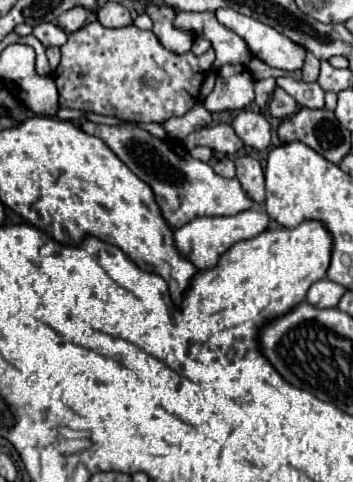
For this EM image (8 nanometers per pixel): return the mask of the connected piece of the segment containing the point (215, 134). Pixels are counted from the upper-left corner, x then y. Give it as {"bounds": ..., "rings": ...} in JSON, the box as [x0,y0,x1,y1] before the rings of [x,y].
{"bounds":[184,123,242,153],"rings":[[[220,123],[216,127],[204,127],[198,129],[194,133],[190,133],[184,141],[184,147],[190,151],[198,145],[206,145],[214,151],[222,151],[222,153],[236,153],[238,149],[242,149],[242,141],[238,139],[238,135],[234,133],[234,129],[226,123]]]}

